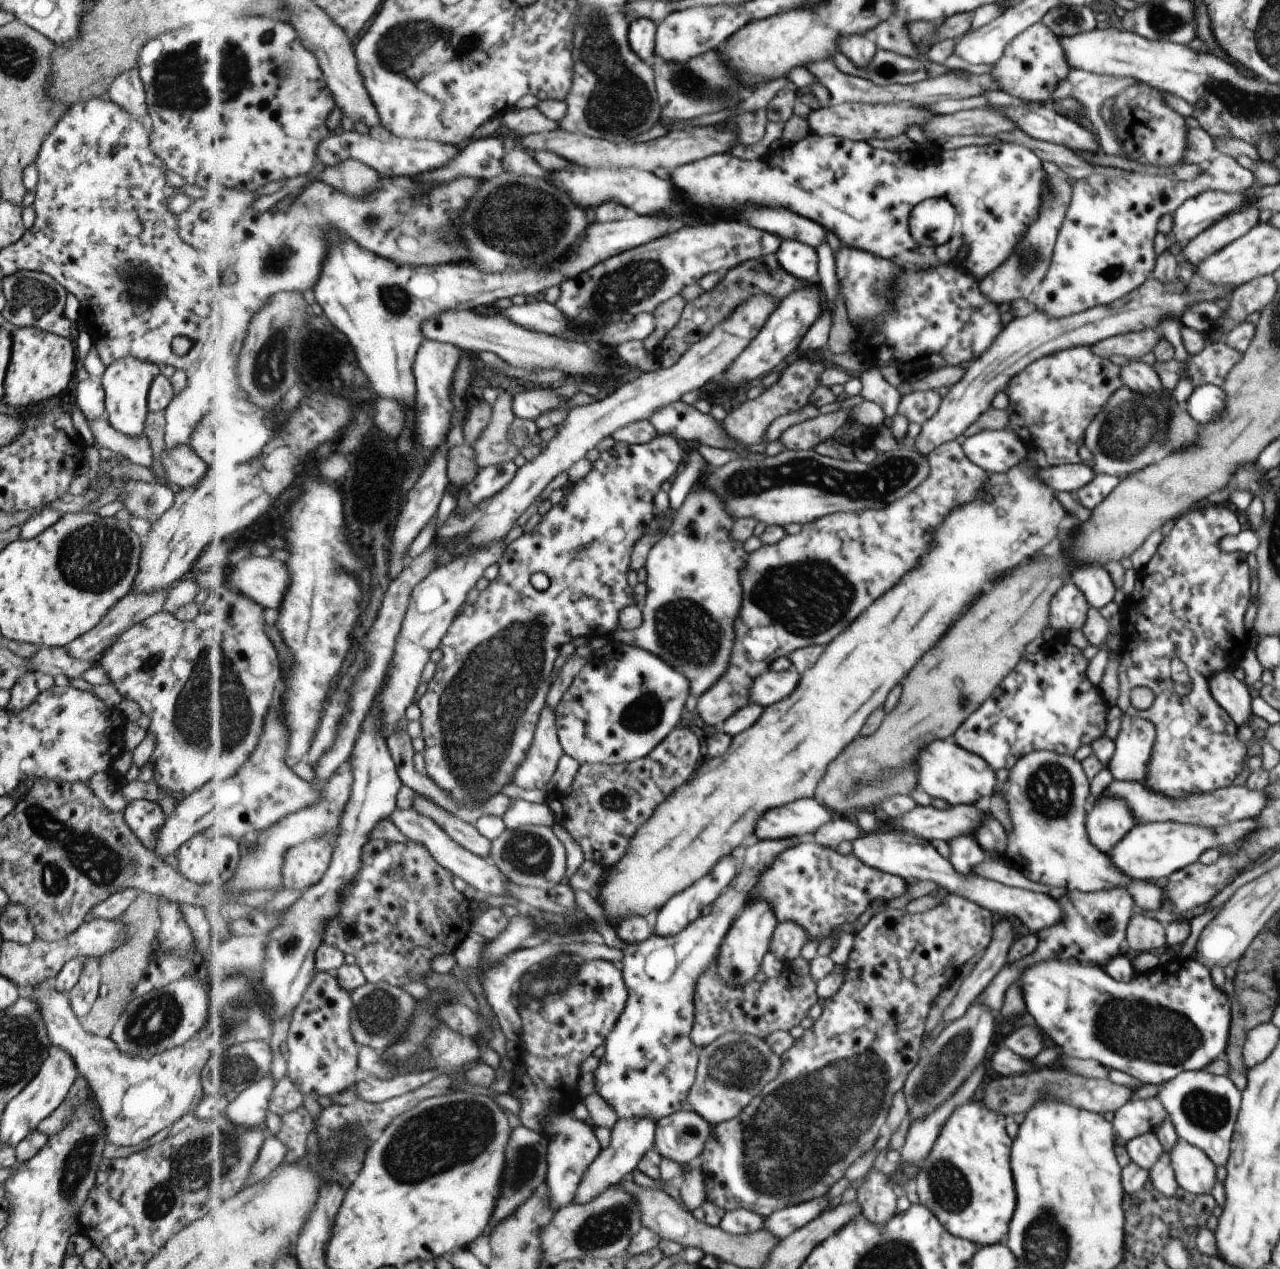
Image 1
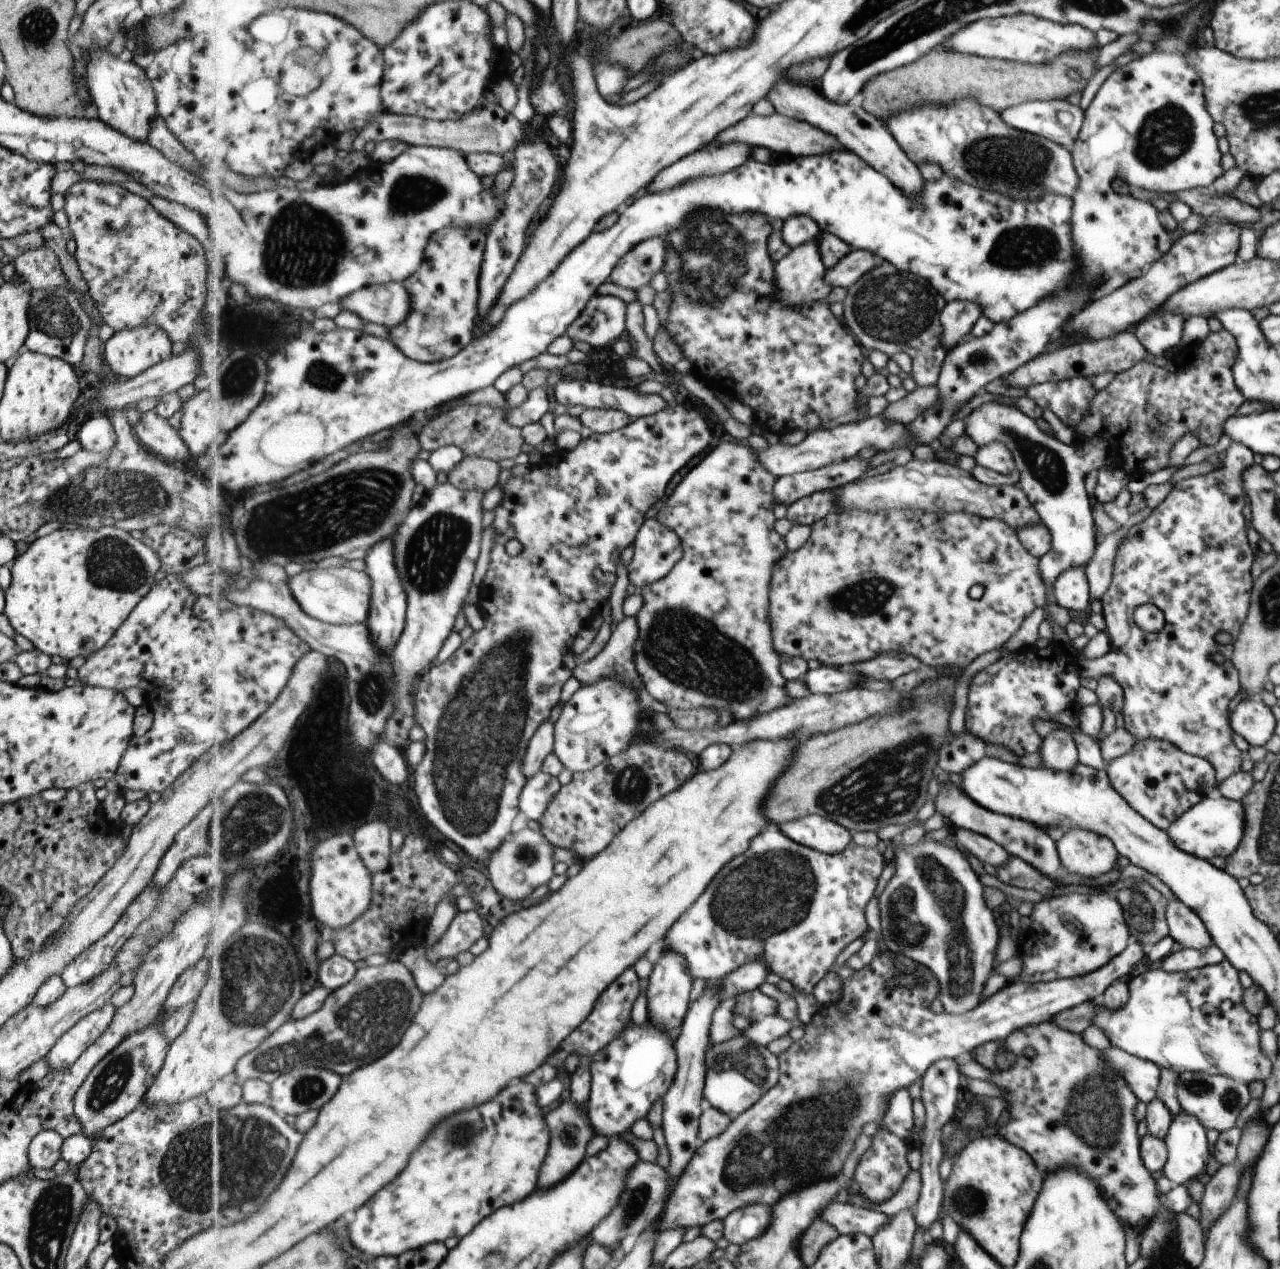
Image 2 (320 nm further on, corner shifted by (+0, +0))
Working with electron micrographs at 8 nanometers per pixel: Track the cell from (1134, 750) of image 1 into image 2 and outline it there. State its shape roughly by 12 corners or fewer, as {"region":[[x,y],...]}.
{"region":[[1137,740],[1104,771],[1130,808],[1163,831],[1183,792],[1216,786],[1203,758]]}

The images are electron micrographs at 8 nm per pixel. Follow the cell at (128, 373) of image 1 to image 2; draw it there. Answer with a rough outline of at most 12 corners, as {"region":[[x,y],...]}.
{"region":[[153,324],[113,332],[101,357],[130,379],[169,357]]}

